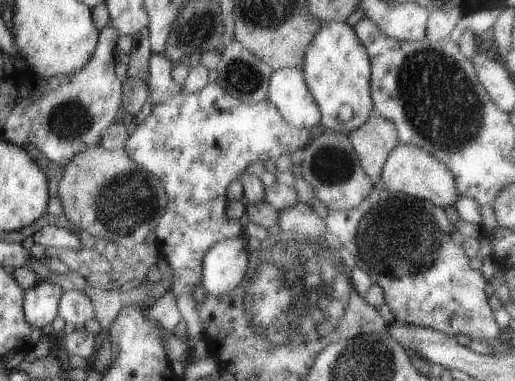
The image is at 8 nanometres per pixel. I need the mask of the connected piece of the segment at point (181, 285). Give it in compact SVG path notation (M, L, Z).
M218 80L209 81L202 90L192 94L181 90L168 102L156 104L146 120L136 126L124 149L140 168L153 174L164 185L168 204L153 232L158 238L156 248L172 270L171 288L175 298L192 295L202 282L202 258L213 244L242 234L240 219L230 219L226 215L229 201L226 190L232 180L238 179L252 162L265 163L283 154L292 156L296 150L306 147L311 139L310 130L286 124L278 108L267 98L257 103L242 102L228 94Z

